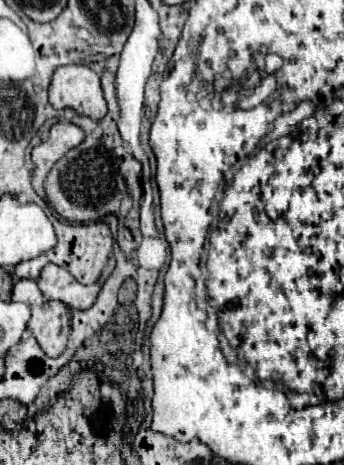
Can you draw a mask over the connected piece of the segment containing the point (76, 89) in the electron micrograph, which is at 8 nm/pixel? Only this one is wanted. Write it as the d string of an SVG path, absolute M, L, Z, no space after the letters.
M86 65L58 67L50 83L50 103L56 109L74 109L90 119L102 119L108 111L100 77Z

